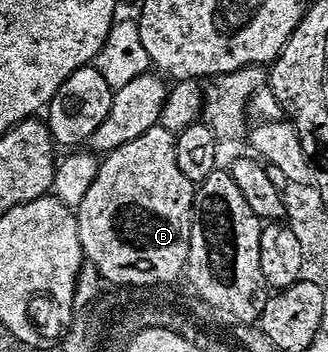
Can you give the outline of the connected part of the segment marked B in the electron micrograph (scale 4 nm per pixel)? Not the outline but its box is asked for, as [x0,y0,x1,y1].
[76,124,196,286]

